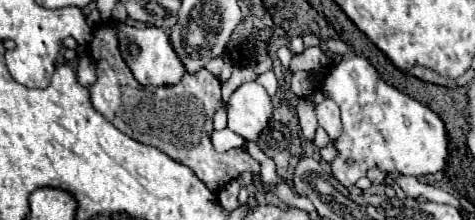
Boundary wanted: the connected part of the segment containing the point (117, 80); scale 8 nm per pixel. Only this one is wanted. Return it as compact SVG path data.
M101 24L95 30L93 40L89 42L89 56L97 68L97 82L89 86L93 108L123 134L141 144L151 144L173 160L189 166L209 190L221 190L245 172L253 176L261 174L261 164L245 148L233 148L227 152L217 152L213 148L211 118L223 100L221 82L209 70L201 68L195 74L185 74L181 82L173 86L135 86L133 74L119 52L119 32L115 24Z

